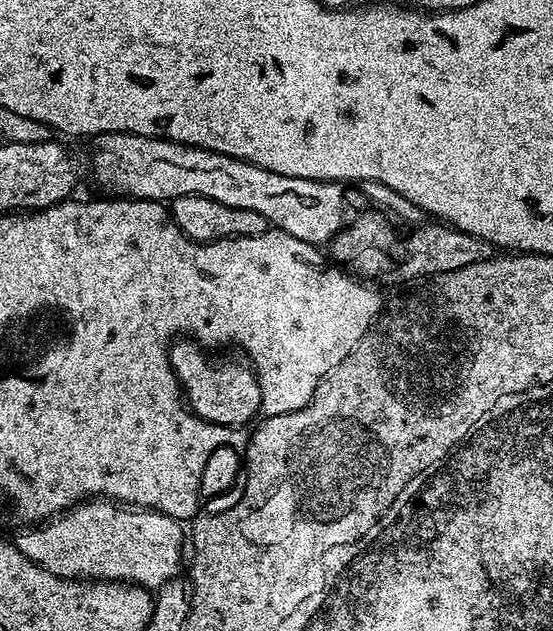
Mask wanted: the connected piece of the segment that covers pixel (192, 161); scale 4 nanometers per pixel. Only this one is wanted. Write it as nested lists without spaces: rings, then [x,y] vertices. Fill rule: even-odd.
[[[99,134],[96,135],[92,139],[93,142],[93,178],[98,182],[99,185],[102,186],[103,189],[109,190],[105,192],[112,192],[117,196],[124,196],[126,198],[146,198],[147,200],[151,200],[152,202],[163,202],[166,204],[172,203],[175,198],[182,198],[183,196],[187,196],[188,194],[198,194],[200,198],[210,198],[211,200],[215,200],[219,204],[223,204],[224,206],[230,206],[231,208],[235,208],[236,210],[246,210],[247,212],[259,212],[259,216],[263,216],[266,218],[270,224],[270,227],[276,228],[278,230],[282,230],[283,232],[287,232],[291,236],[295,236],[295,240],[303,240],[307,244],[311,244],[312,246],[316,246],[318,248],[324,247],[325,245],[332,243],[333,239],[337,237],[338,234],[341,233],[342,230],[345,229],[347,225],[347,218],[345,219],[345,190],[346,187],[342,185],[340,182],[320,182],[319,180],[303,180],[302,178],[296,178],[295,176],[283,176],[279,172],[271,172],[267,168],[259,168],[255,164],[251,164],[250,162],[244,162],[243,160],[239,160],[238,158],[232,158],[231,156],[227,156],[226,154],[220,154],[219,152],[211,152],[210,150],[204,150],[203,148],[199,148],[198,146],[185,146],[182,142],[170,142],[168,138],[148,138],[147,136],[139,136],[138,134]]]

